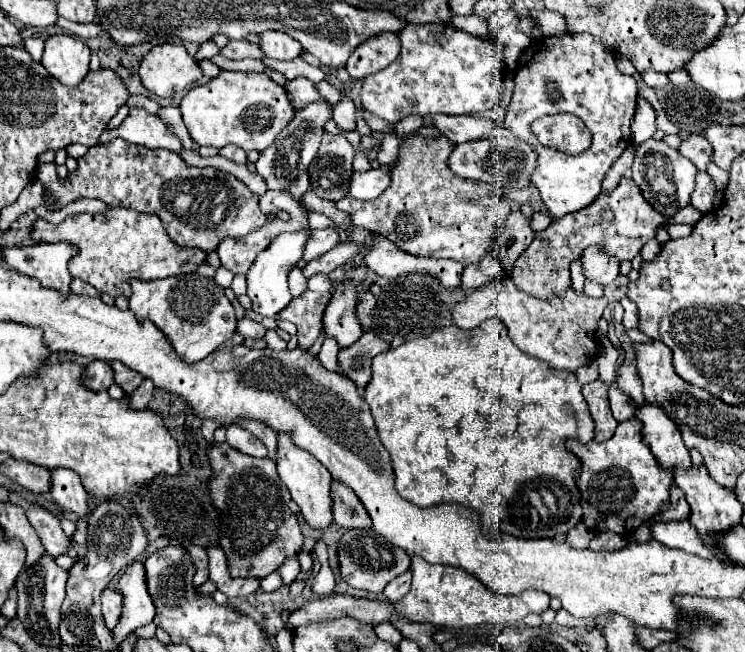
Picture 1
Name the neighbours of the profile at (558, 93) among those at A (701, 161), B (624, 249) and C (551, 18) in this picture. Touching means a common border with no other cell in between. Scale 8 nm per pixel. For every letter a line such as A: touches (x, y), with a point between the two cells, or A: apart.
A: apart
B: touches (578, 210)
C: touches (555, 34)

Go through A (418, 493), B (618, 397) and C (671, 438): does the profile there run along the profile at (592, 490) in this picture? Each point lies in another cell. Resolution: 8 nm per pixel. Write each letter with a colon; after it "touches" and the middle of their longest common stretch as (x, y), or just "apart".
A: touches (578, 471)
B: touches (626, 420)
C: touches (648, 446)

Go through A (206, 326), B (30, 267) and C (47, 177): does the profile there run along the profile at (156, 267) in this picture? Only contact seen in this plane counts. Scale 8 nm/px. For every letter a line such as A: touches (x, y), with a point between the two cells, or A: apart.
A: touches (154, 280)
B: touches (66, 242)
C: touches (162, 226)

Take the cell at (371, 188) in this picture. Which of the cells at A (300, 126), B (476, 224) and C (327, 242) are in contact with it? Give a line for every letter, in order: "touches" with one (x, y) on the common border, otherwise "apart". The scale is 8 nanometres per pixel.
A: apart
B: touches (373, 198)
C: apart

